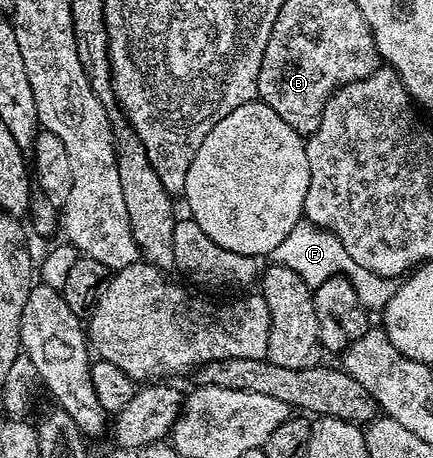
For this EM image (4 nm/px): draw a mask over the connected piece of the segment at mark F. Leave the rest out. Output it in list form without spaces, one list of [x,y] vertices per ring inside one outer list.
[[[306,219],[297,222],[293,231],[289,231],[289,235],[285,235],[285,239],[281,239],[281,244],[273,247],[269,257],[282,269],[288,269],[301,275],[303,282],[312,287],[325,283],[325,279],[333,279],[337,276],[347,277],[357,291],[357,299],[361,299],[363,308],[368,311],[384,310],[389,301],[393,299],[397,288],[396,282],[392,278],[382,277],[373,271],[365,271],[365,267],[361,267],[361,263],[353,263],[349,251],[345,251],[345,247],[341,247],[341,239],[337,239],[329,231],[319,229]]]

